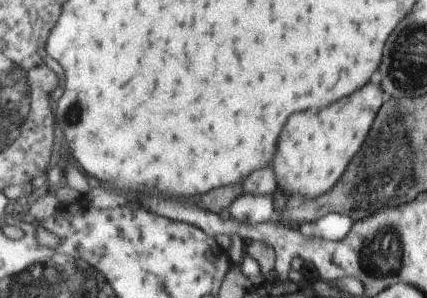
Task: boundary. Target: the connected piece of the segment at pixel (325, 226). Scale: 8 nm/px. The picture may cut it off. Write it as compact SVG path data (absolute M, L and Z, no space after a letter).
M329 213L321 219L303 222L299 229L309 237L320 235L326 240L339 241L350 234L353 224L353 220L348 215Z

